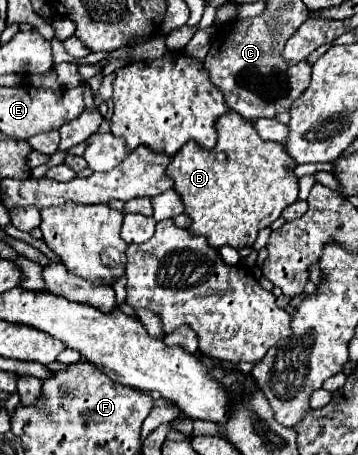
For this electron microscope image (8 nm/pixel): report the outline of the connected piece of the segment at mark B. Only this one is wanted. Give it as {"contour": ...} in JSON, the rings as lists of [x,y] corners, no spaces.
{"contour":[[[236,111],[224,113],[224,117],[216,121],[216,129],[218,141],[214,149],[204,151],[196,141],[188,141],[172,157],[166,173],[174,179],[174,189],[186,205],[186,215],[192,219],[190,231],[194,235],[208,237],[208,243],[216,249],[222,245],[232,245],[234,249],[252,247],[258,231],[270,227],[280,217],[282,209],[298,199],[298,177],[292,173],[296,163],[292,163],[292,157],[284,151],[282,143],[260,139],[260,135],[252,131],[252,121],[240,117]]]}

